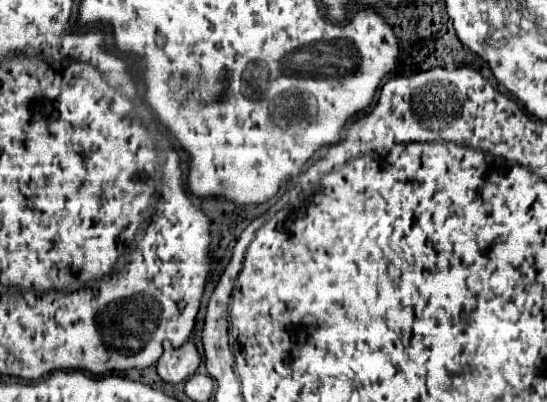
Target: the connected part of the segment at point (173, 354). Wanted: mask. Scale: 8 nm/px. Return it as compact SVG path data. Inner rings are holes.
M186 341L178 349L166 347L156 363L156 369L166 383L180 383L186 381L190 375L194 375L198 365L200 365L200 353L192 341Z

